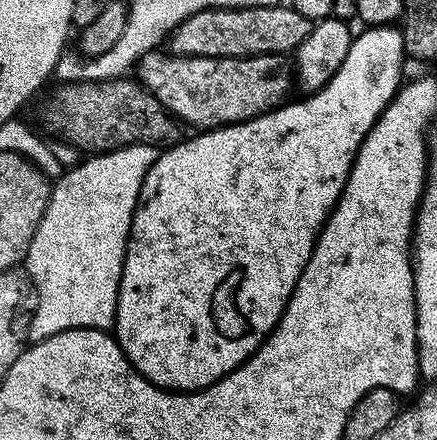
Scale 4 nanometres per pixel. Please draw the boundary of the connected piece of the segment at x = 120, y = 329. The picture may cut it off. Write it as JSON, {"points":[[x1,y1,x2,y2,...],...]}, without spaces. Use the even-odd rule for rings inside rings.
{"points":[[391,25,365,28,362,31,362,34,358,33,354,37,347,52,347,60,339,64,335,76,331,76,329,83,321,90,301,96,305,98,299,99,298,102,286,101,276,110,268,110,267,113,257,118,248,118,245,122,236,122,234,126,219,126,194,133,197,134,194,138,186,137,177,145,162,149,155,164,147,172,131,220,129,243,125,245,123,272,117,293,115,337,129,364,159,389,192,392,215,384,231,371,238,370,277,327,277,321,283,316,295,292,295,284,299,284,299,276,303,276,303,268,307,268,307,260,311,260,317,236,341,198,363,140,371,132,374,124,381,119,381,113,387,109,389,102,403,85,401,65,406,64,407,57,400,29,396,25]]}

